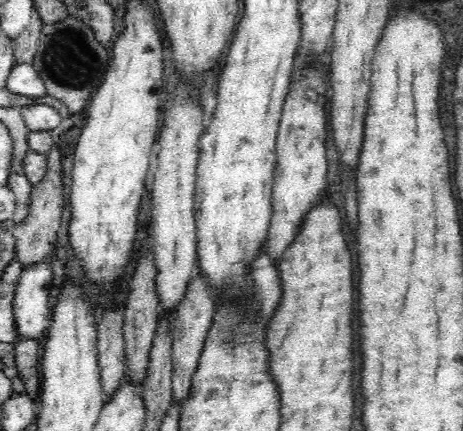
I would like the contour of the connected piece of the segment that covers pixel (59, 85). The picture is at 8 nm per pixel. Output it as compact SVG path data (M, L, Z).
M67 16L57 23L42 25L38 50L32 64L43 79L46 93L60 99L71 113L77 113L86 108L95 87L101 85L109 65L109 53L95 38L93 28L75 16Z

